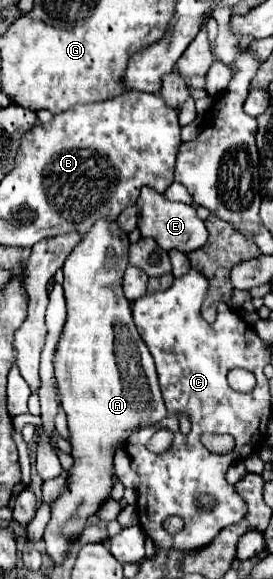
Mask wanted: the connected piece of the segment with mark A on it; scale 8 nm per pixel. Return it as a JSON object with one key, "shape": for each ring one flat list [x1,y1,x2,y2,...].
{"shape":[[99,219,95,221,89,231,81,237,73,253,69,253,63,273,63,289,65,289,65,299,67,299,67,321,63,327,63,335,57,347,57,357,55,357,55,379,57,379,57,389,61,393,61,407,67,413,67,423,69,423,69,433,71,433,71,445,73,445,73,459,75,465,69,471,69,481,65,493,61,493,59,499,53,501,51,505,51,519,45,527,45,543,47,543,47,553,55,563,59,563,67,551,69,551,69,539,77,533,81,533,85,521,89,515,95,515,99,505,109,497,111,487,113,487,113,455,115,449,125,445,127,437,151,423,157,423,167,417,167,409,159,391,157,383,157,373,155,373,155,363,153,357,143,343,143,339,137,333,137,327,133,325,131,317,131,305,123,295,121,281,123,273,127,269,127,249,129,249,129,237,127,233,119,227,117,221,109,219]]}

